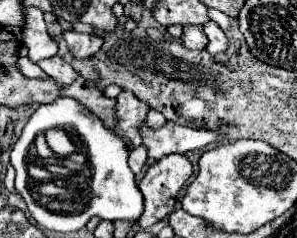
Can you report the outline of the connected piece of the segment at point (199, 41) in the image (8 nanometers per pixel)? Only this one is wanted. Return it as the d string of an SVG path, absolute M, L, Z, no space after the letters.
M184 26L182 42L190 50L204 50L204 46L208 44L208 40L206 40L206 36L202 32L202 26Z

